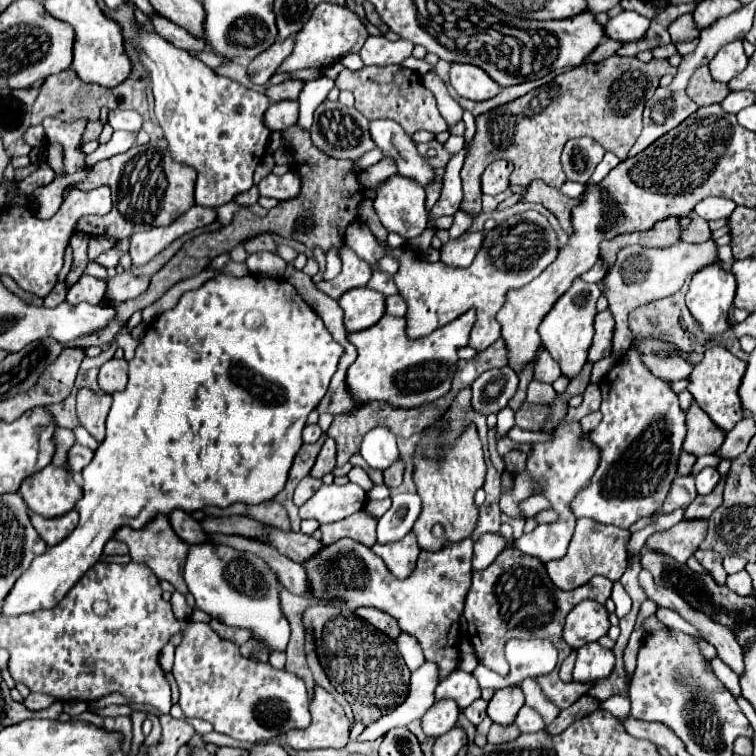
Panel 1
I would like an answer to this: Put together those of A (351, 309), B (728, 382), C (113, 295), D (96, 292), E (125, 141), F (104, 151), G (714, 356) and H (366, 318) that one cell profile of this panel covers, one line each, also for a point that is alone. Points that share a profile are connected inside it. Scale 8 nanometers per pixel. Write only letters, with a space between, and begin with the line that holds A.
A H
B G
C
D
E F

